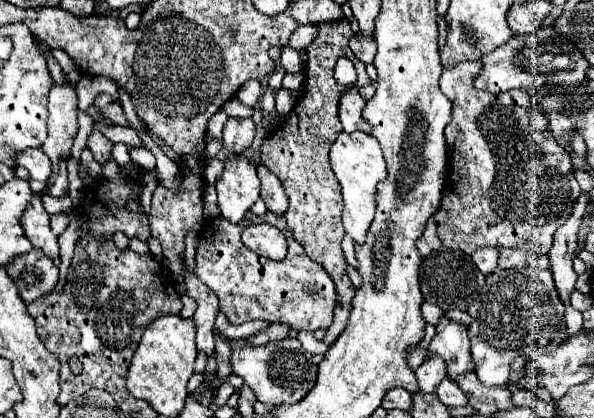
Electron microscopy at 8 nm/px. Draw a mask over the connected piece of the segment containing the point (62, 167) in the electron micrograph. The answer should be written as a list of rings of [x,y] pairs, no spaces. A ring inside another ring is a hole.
[[[60,158],[60,162],[58,162],[58,174],[54,176],[52,184],[48,186],[48,194],[52,198],[64,198],[64,196],[68,196],[68,170],[66,170],[66,166],[68,166],[68,158]]]

